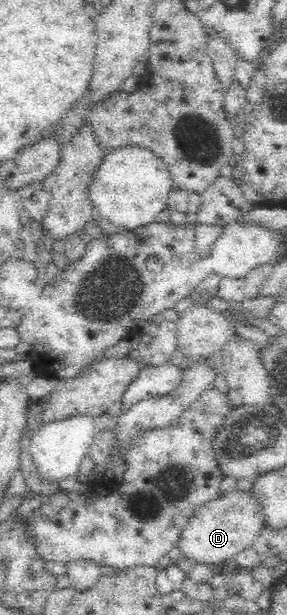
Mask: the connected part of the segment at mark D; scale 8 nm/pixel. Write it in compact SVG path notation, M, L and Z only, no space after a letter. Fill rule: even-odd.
M234 489L201 506L188 522L177 548L181 548L185 557L194 564L209 564L220 568L228 564L233 556L251 548L257 542L266 524L266 511L264 502L253 490L245 492Z

